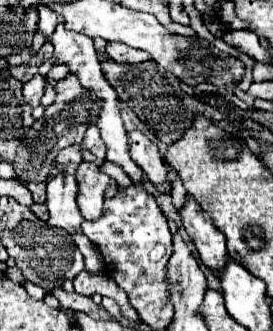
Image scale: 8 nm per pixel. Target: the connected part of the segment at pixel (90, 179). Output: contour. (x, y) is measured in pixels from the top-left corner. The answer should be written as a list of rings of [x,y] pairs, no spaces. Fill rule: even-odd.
[[[88,161],[80,163],[76,177],[78,177],[78,185],[80,185],[78,209],[84,219],[96,221],[102,215],[104,189],[118,185],[114,179],[106,173],[102,173],[94,163],[88,163]]]

